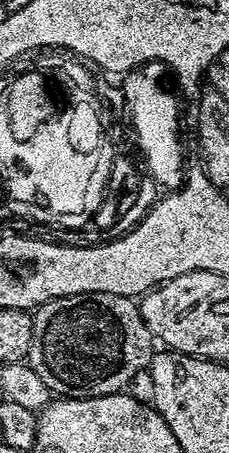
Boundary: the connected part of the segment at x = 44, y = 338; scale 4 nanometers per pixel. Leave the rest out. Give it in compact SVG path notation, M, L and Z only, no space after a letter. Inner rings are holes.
M78 293L63 295L49 303L39 304L32 315L33 339L26 362L42 377L53 396L66 399L85 399L118 395L140 370L147 368L154 354L154 340L135 298L114 293Z

